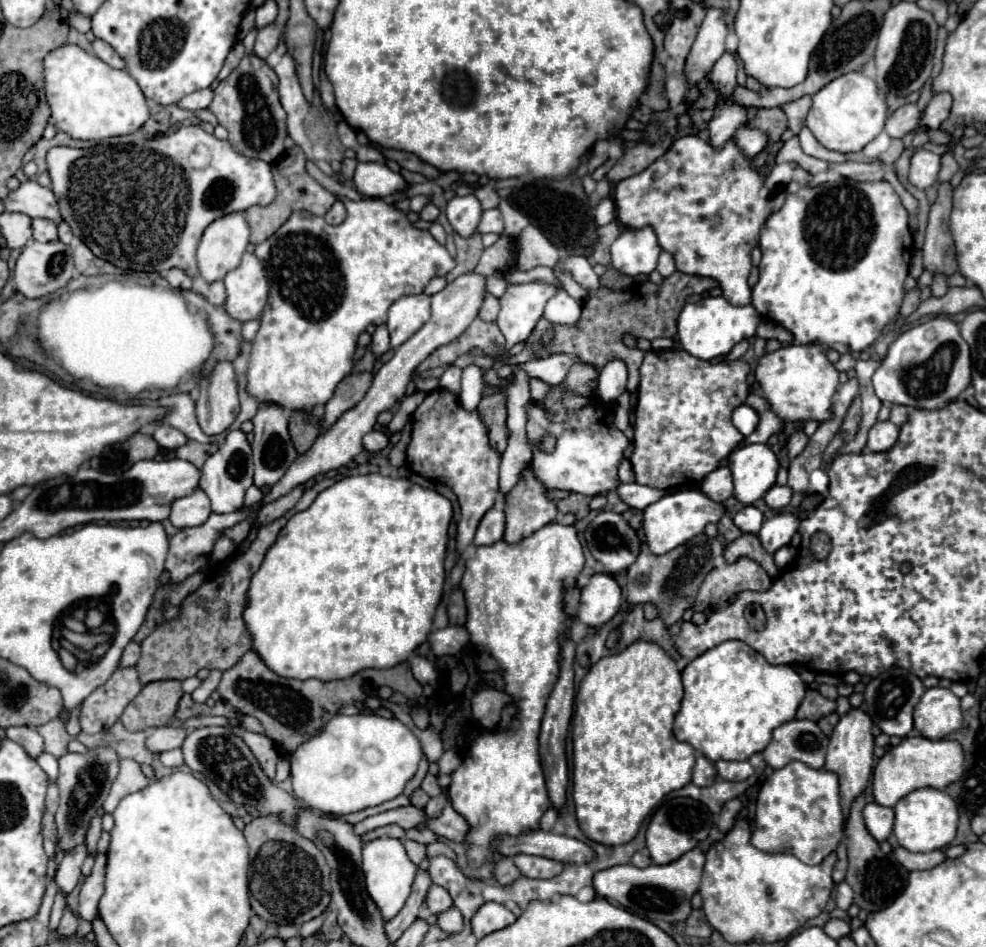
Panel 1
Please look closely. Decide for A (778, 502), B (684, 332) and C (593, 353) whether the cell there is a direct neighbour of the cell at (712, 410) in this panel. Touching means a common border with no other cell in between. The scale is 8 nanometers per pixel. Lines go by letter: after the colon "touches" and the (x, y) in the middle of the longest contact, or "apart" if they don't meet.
A: apart
B: touches (694, 356)
C: touches (638, 371)

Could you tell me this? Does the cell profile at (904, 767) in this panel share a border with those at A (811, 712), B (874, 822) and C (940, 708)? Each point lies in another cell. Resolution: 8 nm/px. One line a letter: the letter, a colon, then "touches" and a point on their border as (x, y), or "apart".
A: apart
B: touches (881, 805)
C: touches (933, 739)

